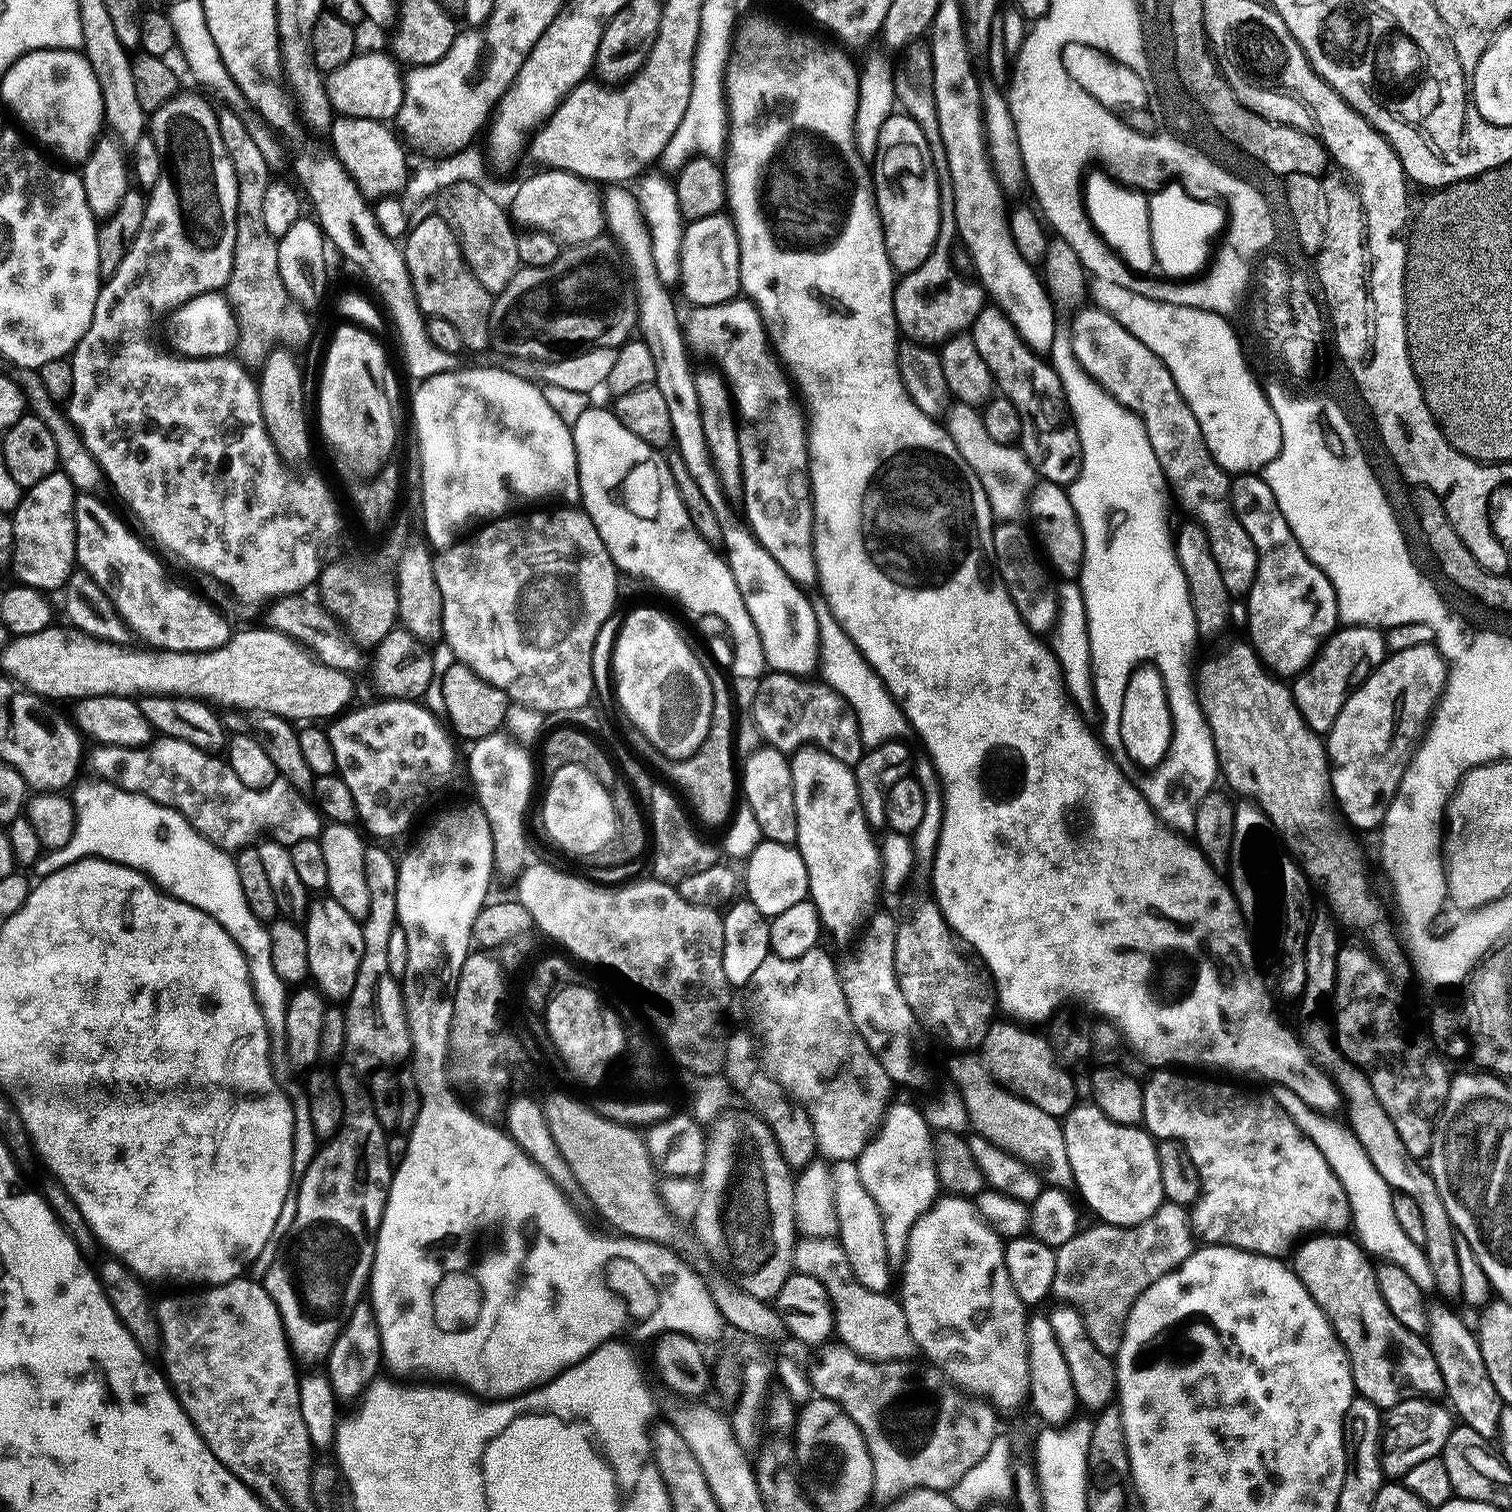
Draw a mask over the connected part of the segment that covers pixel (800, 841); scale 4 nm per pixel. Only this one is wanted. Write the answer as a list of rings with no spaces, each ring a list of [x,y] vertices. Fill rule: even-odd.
[[[815,746],[797,747],[790,763],[798,818],[795,847],[806,862],[808,895],[816,905],[821,925],[827,931],[844,932],[865,921],[866,912],[876,902],[876,891],[882,888],[880,850],[862,814],[856,773]]]

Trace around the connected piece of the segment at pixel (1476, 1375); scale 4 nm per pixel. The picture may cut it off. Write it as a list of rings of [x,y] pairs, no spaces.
[[[1436,1304],[1433,1308],[1431,1305],[1427,1313],[1428,1348],[1434,1354],[1434,1362],[1438,1362],[1438,1370],[1442,1374],[1444,1383],[1443,1395],[1448,1396],[1447,1403],[1451,1411],[1459,1419],[1461,1416],[1478,1435],[1493,1437],[1499,1427],[1502,1401],[1500,1395],[1494,1390],[1494,1382],[1486,1370],[1477,1333],[1473,1329],[1471,1332],[1470,1329],[1464,1328],[1463,1318],[1455,1316],[1444,1304]]]

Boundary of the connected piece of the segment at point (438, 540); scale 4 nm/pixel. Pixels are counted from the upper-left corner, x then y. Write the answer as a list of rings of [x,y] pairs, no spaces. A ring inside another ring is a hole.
[[[464,366],[454,372],[434,374],[429,380],[415,385],[412,420],[416,423],[414,440],[420,450],[422,519],[424,532],[428,535],[427,543],[433,549],[447,548],[465,531],[463,528],[471,520],[484,522],[505,515],[516,495],[540,500],[562,491],[567,484],[572,490],[579,489],[580,465],[576,459],[572,429],[555,412],[545,393],[529,380],[500,368]]]

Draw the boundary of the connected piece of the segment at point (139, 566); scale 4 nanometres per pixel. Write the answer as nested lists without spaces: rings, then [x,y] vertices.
[[[80,494],[76,497],[76,562],[77,565],[84,571],[84,573],[107,594],[109,600],[112,602],[112,607],[116,609],[117,616],[120,617],[123,627],[128,628],[136,636],[141,636],[145,640],[143,643],[152,650],[163,650],[165,652],[209,652],[212,648],[220,648],[224,643],[232,637],[234,628],[233,625],[228,625],[228,620],[216,608],[211,608],[204,600],[199,600],[194,593],[188,588],[183,588],[180,584],[175,584],[174,581],[168,580],[168,576],[164,573],[164,568],[160,565],[160,560],[107,508],[102,504],[94,494]]]

